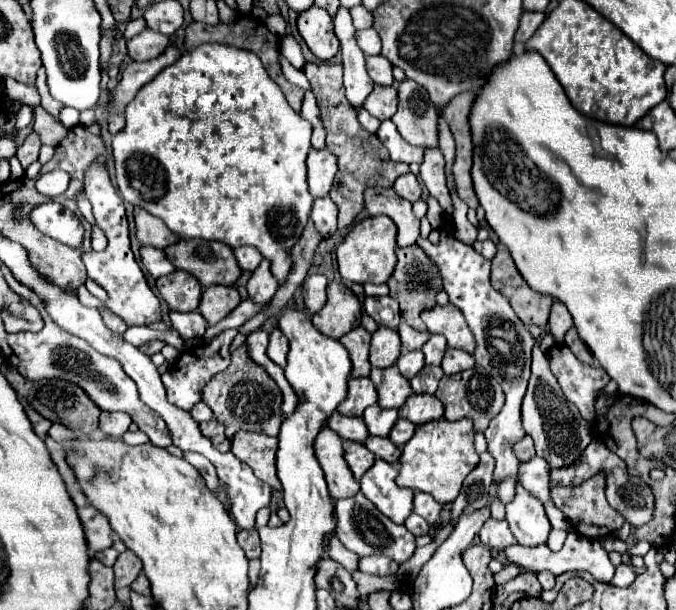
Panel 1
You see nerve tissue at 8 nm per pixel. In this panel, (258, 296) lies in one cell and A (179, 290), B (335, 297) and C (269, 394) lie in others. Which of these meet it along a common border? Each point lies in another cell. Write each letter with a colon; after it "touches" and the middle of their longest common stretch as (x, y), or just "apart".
A: apart
B: apart
C: apart

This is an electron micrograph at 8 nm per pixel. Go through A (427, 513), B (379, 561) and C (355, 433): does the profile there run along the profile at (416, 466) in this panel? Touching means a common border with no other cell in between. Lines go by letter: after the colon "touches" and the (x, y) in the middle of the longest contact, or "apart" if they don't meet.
A: touches (429, 495)
B: apart
C: apart

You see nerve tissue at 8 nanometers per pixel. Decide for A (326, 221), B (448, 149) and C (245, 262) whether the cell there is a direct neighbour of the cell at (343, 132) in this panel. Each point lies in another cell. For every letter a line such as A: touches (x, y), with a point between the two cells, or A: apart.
A: touches (337, 210)
B: apart
C: apart

